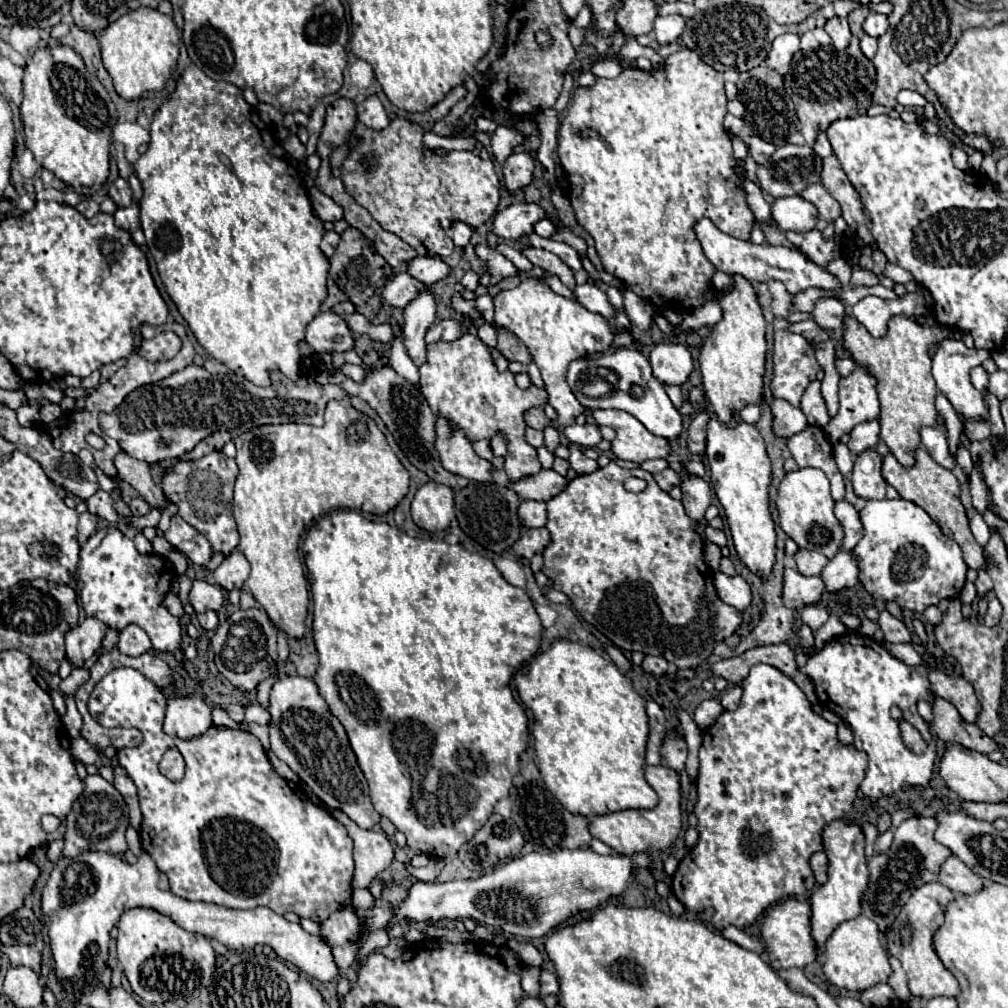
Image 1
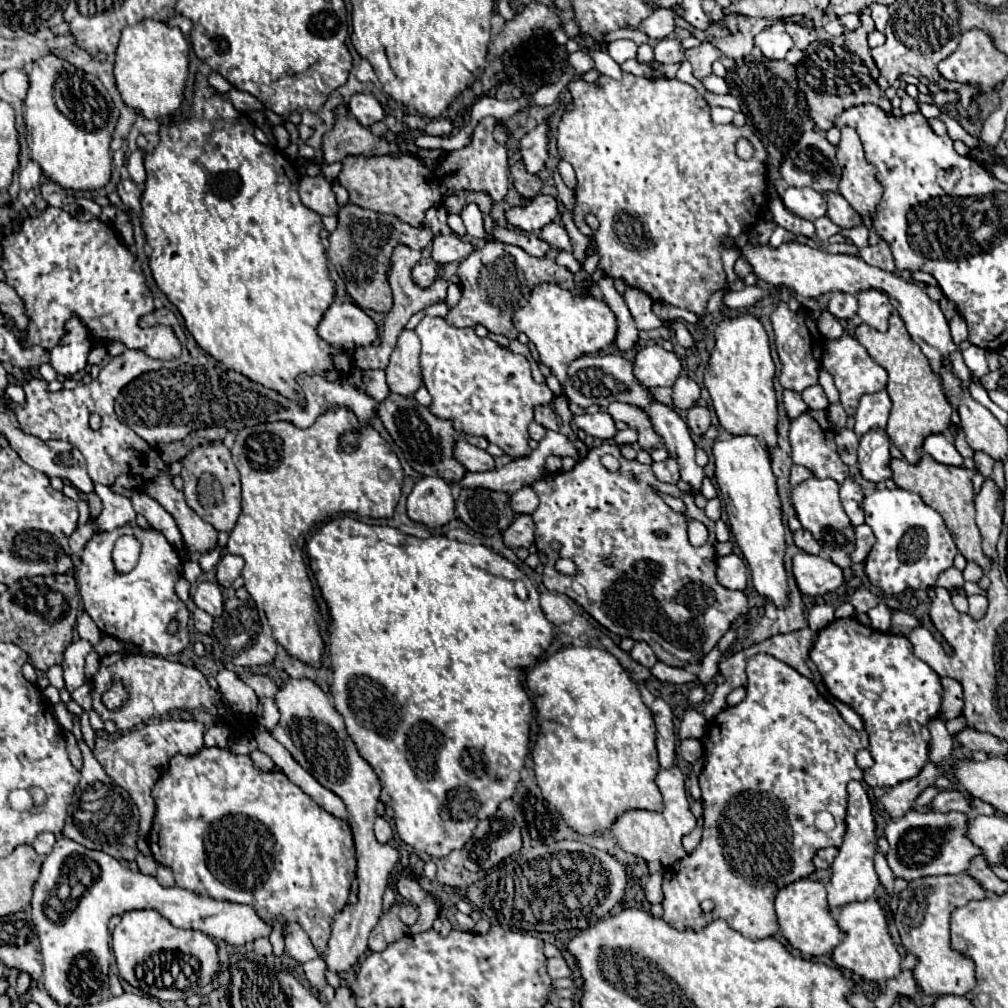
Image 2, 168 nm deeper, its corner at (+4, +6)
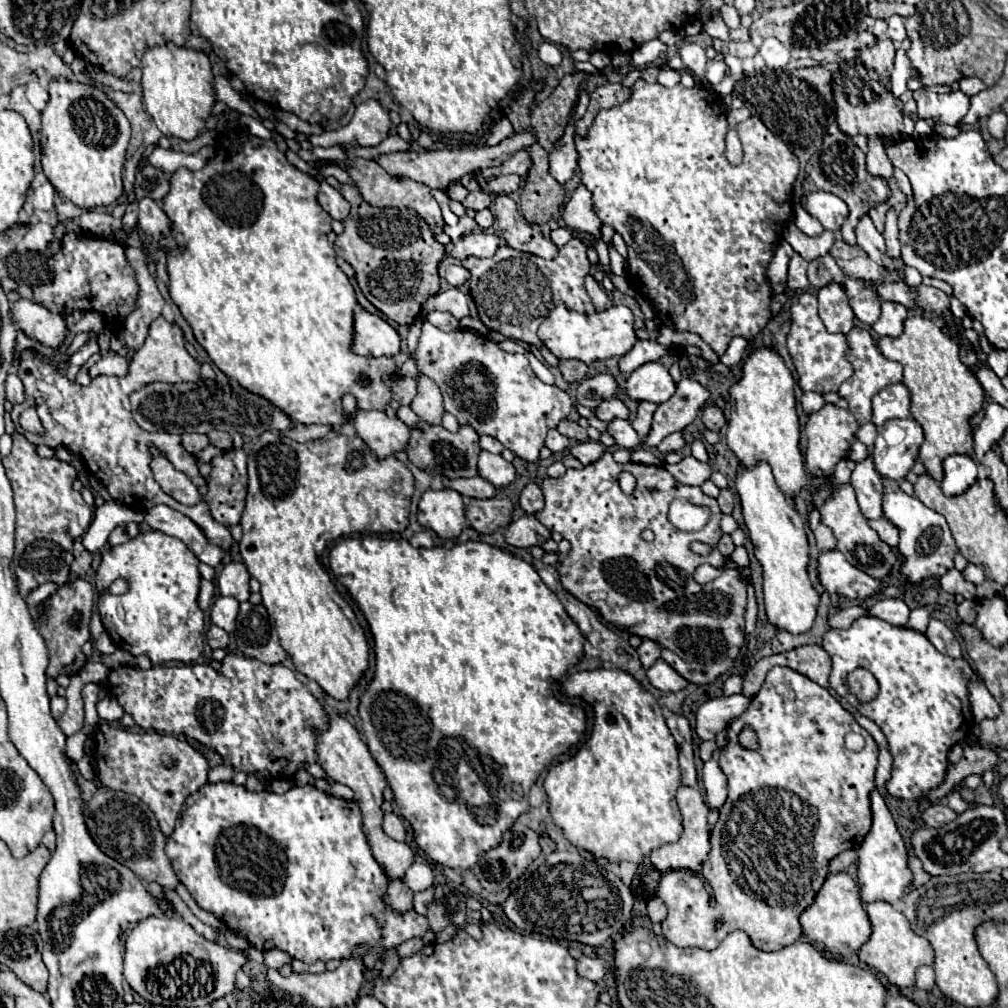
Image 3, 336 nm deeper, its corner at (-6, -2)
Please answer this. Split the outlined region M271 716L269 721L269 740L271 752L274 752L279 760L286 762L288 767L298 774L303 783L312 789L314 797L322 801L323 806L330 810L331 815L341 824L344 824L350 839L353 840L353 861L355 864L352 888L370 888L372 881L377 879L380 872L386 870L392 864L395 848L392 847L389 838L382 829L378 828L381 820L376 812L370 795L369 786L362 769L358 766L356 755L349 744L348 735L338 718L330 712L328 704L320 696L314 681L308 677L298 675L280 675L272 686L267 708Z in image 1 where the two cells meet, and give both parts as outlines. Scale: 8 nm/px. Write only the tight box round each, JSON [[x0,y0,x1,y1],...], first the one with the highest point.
[[267,675,381,827],[333,810,395,888]]

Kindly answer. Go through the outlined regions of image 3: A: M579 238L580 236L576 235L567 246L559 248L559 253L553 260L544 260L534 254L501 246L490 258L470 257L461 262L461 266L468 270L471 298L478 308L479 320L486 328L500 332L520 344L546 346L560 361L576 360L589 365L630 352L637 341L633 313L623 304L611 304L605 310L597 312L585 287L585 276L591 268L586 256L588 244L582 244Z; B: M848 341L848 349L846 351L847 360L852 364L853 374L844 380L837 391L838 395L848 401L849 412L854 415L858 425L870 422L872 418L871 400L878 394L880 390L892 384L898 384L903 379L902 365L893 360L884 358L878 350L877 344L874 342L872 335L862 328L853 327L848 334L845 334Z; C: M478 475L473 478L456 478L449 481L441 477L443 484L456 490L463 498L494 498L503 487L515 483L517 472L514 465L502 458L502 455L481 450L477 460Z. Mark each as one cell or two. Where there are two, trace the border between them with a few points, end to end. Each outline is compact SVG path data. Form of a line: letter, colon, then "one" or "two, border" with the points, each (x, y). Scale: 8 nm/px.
A: two, border (596, 312), (585, 313), (558, 303), (536, 330), (542, 344)
B: one
C: two, border (478, 475), (487, 479), (500, 490)

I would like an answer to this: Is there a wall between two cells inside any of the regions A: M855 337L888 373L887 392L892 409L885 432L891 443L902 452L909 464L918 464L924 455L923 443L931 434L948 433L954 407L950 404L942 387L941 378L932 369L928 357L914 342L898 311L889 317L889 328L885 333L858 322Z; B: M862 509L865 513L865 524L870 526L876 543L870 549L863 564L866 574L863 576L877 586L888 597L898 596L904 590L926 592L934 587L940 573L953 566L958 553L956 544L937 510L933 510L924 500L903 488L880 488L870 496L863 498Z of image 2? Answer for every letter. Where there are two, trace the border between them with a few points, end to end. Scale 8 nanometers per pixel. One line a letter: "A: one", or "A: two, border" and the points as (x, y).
A: one
B: one

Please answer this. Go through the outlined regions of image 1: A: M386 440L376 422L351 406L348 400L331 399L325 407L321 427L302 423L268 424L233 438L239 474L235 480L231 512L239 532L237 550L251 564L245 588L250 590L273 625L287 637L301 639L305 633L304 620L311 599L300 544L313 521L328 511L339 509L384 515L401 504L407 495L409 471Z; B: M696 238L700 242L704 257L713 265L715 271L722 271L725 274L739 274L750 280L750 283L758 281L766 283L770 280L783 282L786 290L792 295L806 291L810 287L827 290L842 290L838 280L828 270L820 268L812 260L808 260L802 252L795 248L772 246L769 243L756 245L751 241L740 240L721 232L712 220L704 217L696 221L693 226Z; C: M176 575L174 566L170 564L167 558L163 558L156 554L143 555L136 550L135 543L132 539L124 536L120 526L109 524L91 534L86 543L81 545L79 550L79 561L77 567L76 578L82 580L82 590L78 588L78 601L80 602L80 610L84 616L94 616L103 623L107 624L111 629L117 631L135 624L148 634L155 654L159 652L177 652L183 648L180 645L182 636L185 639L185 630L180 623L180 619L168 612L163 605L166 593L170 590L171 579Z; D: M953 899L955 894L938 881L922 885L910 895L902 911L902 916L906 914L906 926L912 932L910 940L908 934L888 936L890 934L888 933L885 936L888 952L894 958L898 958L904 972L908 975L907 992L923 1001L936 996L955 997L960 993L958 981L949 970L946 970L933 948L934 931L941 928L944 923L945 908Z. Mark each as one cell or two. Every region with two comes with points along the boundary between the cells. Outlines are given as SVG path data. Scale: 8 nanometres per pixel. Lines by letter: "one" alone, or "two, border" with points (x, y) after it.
A: one
B: one
C: one
D: one

